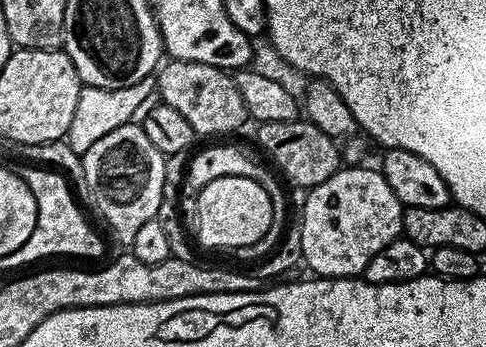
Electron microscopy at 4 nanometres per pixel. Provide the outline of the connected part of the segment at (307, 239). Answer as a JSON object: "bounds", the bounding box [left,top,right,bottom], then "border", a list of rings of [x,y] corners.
{"bounds":[298,165,403,279],"border":[[[347,165],[336,171],[329,181],[310,188],[303,203],[303,220],[298,221],[301,231],[302,262],[311,266],[316,276],[329,279],[345,279],[362,276],[365,265],[389,241],[403,235],[403,204],[397,201],[393,189],[385,181],[382,170],[370,171],[364,165]]]}

